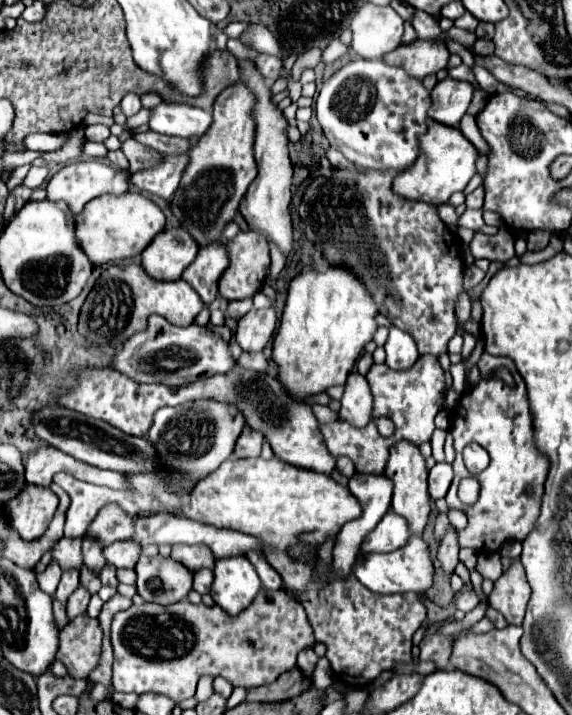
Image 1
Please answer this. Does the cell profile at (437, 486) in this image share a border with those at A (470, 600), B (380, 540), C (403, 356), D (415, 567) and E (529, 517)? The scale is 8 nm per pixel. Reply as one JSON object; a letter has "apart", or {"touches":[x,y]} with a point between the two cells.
{"A":"apart","B":"apart","C":"apart","D":"apart","E":{"touches":[451,480]}}

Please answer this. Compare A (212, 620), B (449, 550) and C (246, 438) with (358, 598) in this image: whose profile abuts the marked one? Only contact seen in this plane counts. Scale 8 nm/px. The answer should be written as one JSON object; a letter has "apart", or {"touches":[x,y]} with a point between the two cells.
{"A":{"touches":[307,617]},"B":"apart","C":{"touches":[245,457]}}

